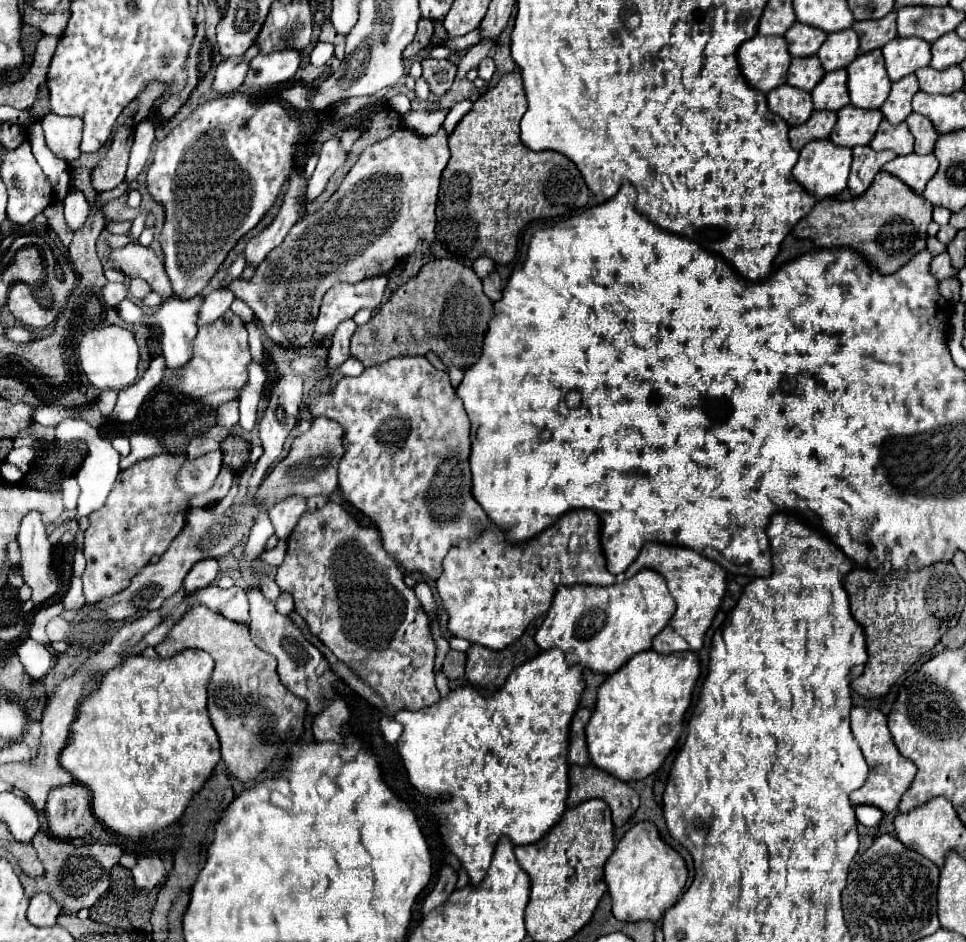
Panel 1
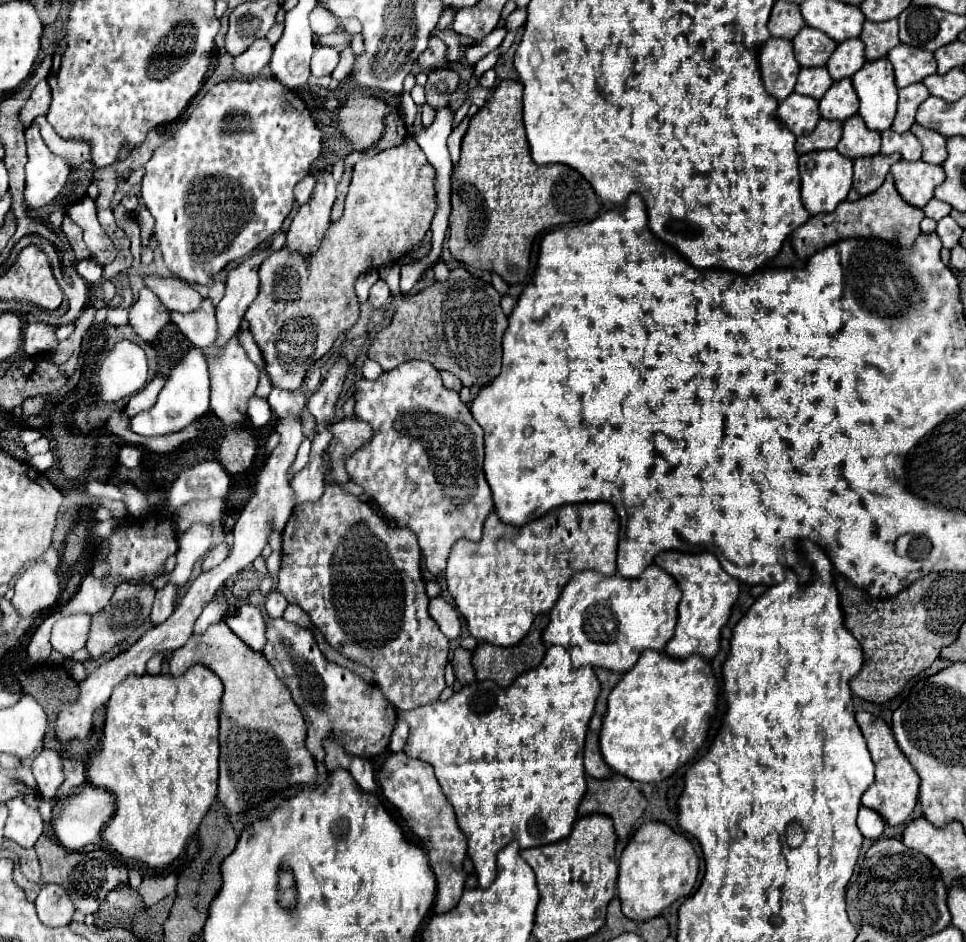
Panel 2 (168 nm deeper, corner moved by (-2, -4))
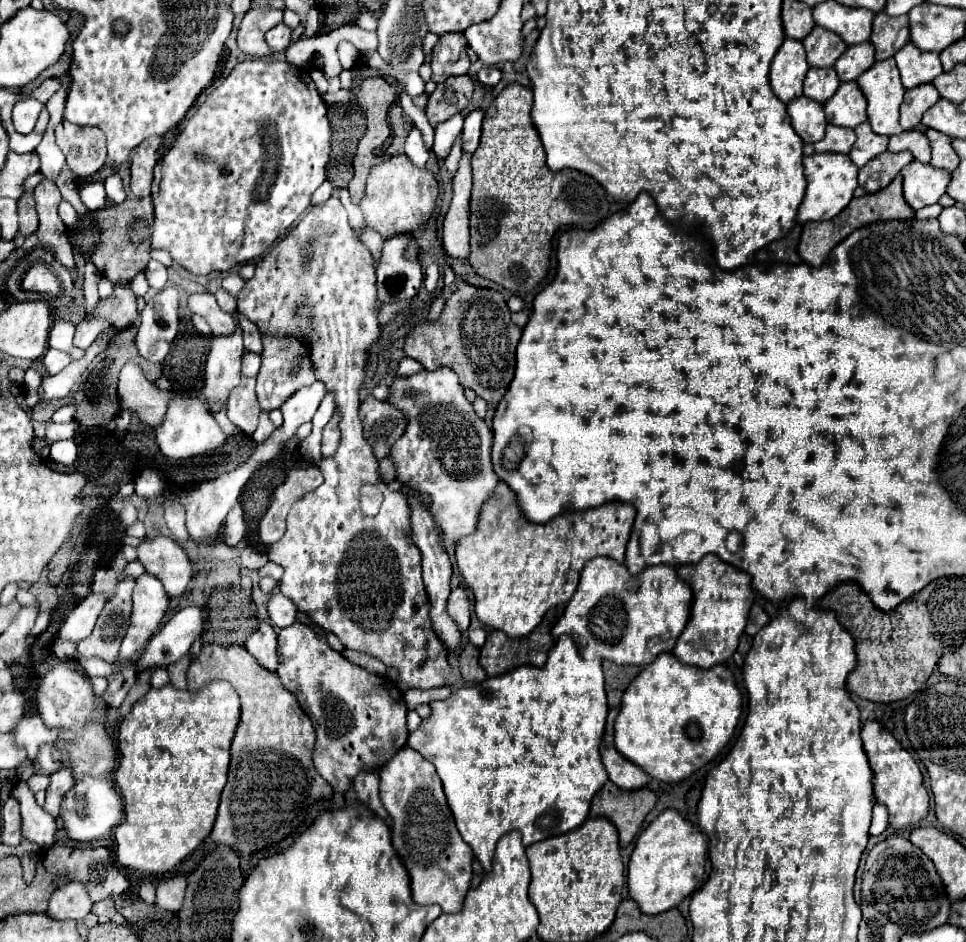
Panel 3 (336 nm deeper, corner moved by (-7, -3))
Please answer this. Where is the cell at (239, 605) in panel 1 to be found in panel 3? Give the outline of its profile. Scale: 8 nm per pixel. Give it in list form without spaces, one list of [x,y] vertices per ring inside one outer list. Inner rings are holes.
[[[264,619],[258,623],[258,633],[252,633],[246,639],[246,649],[258,659],[262,667],[268,671],[276,671],[278,665],[278,645],[276,645],[276,633],[272,625]]]

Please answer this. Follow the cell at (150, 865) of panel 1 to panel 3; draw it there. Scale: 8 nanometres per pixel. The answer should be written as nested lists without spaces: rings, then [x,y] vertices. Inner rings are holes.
[[[182,875],[162,879],[156,885],[156,905],[166,911],[178,911],[182,907],[184,891],[186,891],[186,879]]]

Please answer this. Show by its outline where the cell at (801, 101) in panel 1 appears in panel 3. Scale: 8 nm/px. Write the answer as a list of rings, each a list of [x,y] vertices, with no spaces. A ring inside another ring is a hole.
[[[796,97],[788,103],[788,115],[792,119],[794,131],[806,143],[816,143],[820,141],[820,137],[824,137],[826,119],[818,101],[812,101],[808,97]]]

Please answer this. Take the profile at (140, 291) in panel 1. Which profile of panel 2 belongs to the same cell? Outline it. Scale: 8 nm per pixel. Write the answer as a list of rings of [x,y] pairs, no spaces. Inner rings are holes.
[[[143,288],[135,304],[129,308],[129,324],[133,326],[135,334],[147,344],[155,342],[157,334],[169,322],[169,316],[171,310],[163,306],[159,296],[153,294],[149,288]]]

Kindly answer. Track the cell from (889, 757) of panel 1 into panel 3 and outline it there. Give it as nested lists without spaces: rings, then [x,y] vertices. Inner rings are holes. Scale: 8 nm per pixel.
[[[866,721],[862,727],[862,741],[864,749],[870,761],[870,767],[874,771],[874,797],[876,803],[886,805],[890,813],[890,827],[902,829],[908,825],[918,823],[928,813],[928,791],[924,787],[924,779],[920,773],[920,767],[910,751],[902,749],[898,741],[890,735],[888,729],[884,729],[878,721]]]

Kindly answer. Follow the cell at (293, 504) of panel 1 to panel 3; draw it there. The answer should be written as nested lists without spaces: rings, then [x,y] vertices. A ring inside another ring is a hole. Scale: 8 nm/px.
[[[334,411],[332,419],[322,431],[322,457],[332,457],[336,453],[336,447],[340,445],[340,413]]]

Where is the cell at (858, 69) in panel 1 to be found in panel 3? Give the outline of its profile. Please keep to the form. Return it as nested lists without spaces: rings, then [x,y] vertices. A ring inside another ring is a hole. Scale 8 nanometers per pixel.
[[[894,59],[876,61],[868,73],[856,79],[866,101],[868,101],[868,121],[878,135],[892,137],[904,129],[898,123],[898,107],[904,97],[904,85],[900,83],[898,67]]]

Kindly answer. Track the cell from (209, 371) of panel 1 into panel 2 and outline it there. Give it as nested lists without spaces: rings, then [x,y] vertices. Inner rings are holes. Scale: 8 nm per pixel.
[[[237,336],[231,338],[225,348],[221,348],[221,354],[217,358],[211,358],[207,362],[211,376],[211,410],[227,426],[241,424],[247,418],[247,400],[251,400],[251,396],[255,394],[259,382],[257,366],[247,358],[245,350],[237,342]]]

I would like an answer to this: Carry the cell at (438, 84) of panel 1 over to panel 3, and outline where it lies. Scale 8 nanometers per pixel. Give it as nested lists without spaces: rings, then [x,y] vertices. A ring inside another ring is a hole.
[[[468,75],[448,77],[444,83],[438,83],[426,105],[426,115],[430,125],[436,127],[438,123],[466,109],[472,91],[474,91],[474,83]]]

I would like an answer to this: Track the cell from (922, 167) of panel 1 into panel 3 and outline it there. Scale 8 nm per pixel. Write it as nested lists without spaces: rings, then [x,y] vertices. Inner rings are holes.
[[[920,161],[908,163],[900,173],[904,177],[904,197],[908,205],[916,211],[926,205],[938,203],[950,183],[948,171]]]

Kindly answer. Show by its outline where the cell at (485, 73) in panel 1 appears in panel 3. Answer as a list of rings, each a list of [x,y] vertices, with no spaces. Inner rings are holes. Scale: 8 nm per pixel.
[[[482,67],[482,69],[478,71],[478,81],[480,81],[482,85],[486,85],[486,87],[498,85],[500,77],[502,77],[502,73],[500,73],[498,67]]]

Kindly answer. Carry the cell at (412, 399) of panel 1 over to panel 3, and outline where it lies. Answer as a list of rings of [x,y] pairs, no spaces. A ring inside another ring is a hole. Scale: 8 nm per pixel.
[[[438,367],[434,371],[422,369],[420,373],[414,373],[410,377],[396,377],[390,383],[390,397],[386,399],[386,403],[408,417],[402,437],[396,441],[388,455],[396,469],[396,481],[400,481],[404,489],[430,495],[430,513],[444,541],[458,543],[458,539],[462,539],[464,535],[476,533],[476,523],[480,519],[482,505],[494,493],[498,477],[492,471],[490,463],[492,431],[484,423],[484,419],[474,413],[472,403],[466,401],[456,373],[448,367]]]

